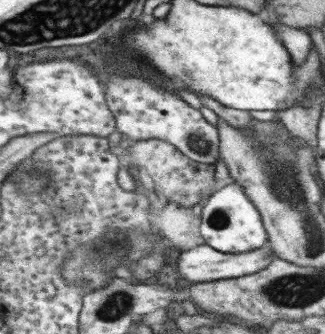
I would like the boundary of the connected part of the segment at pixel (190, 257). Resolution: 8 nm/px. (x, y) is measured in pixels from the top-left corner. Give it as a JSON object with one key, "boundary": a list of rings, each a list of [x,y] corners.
{"boundary":[[[200,245],[179,256],[177,274],[197,283],[253,275],[269,266],[272,256],[273,252],[268,246],[255,251],[221,254],[209,245]]]}

